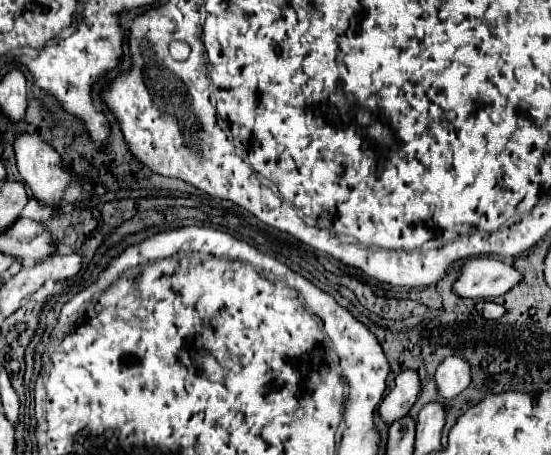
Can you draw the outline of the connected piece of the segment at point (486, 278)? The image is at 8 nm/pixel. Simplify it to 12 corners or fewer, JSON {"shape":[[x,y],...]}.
{"shape":[[492,257],[468,259],[452,291],[492,299],[520,273]]}

